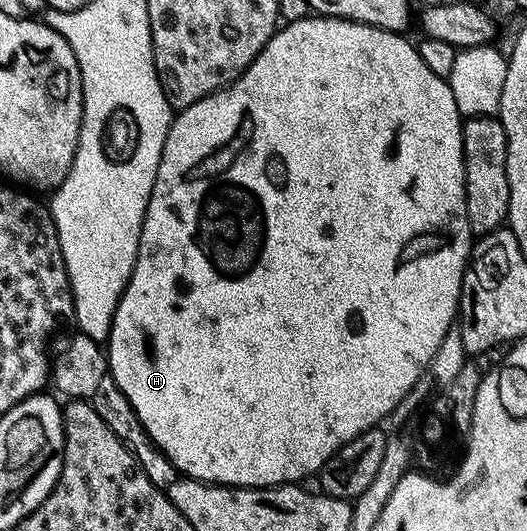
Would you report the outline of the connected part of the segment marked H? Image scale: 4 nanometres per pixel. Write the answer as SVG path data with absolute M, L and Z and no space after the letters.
M310 16L303 20L286 22L270 36L265 47L259 52L259 56L255 56L255 60L234 82L224 86L222 90L203 96L203 100L191 104L174 117L171 128L167 132L167 140L163 144L159 172L155 176L155 188L151 192L145 209L135 268L119 300L111 324L107 353L109 373L116 380L117 387L125 393L127 400L133 406L133 411L139 416L143 428L167 459L168 465L171 464L178 470L176 472L178 475L197 478L199 481L211 482L219 486L272 487L282 486L285 483L297 484L309 474L317 474L323 463L339 447L347 444L347 440L374 429L388 419L390 412L403 400L403 396L407 396L407 392L413 390L415 380L419 380L419 376L429 367L429 362L435 356L439 344L443 344L443 336L447 336L447 332L455 325L461 300L461 281L465 275L465 267L469 264L469 256L475 241L475 235L469 228L465 203L465 153L461 135L463 115L456 106L456 98L448 81L435 76L435 72L431 72L431 68L423 64L423 56L419 56L416 45L412 41L409 43L405 37L404 33L396 34L362 22L352 22L346 18Z

